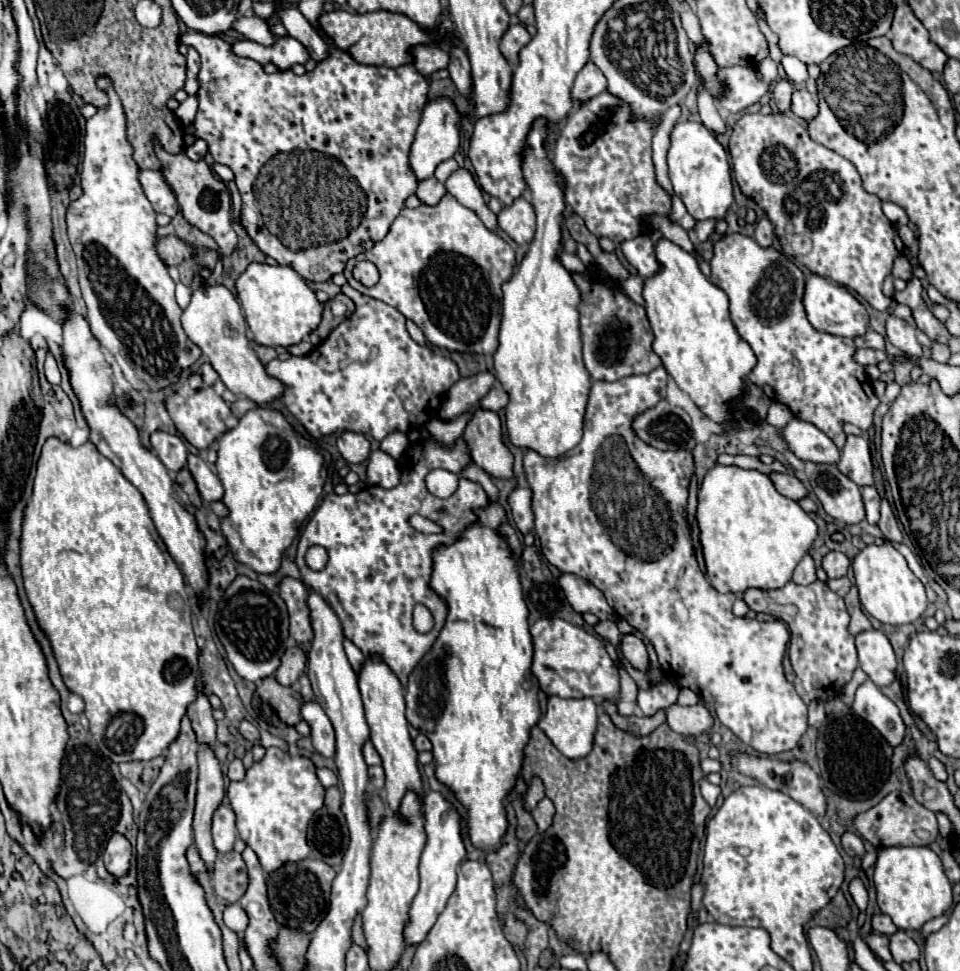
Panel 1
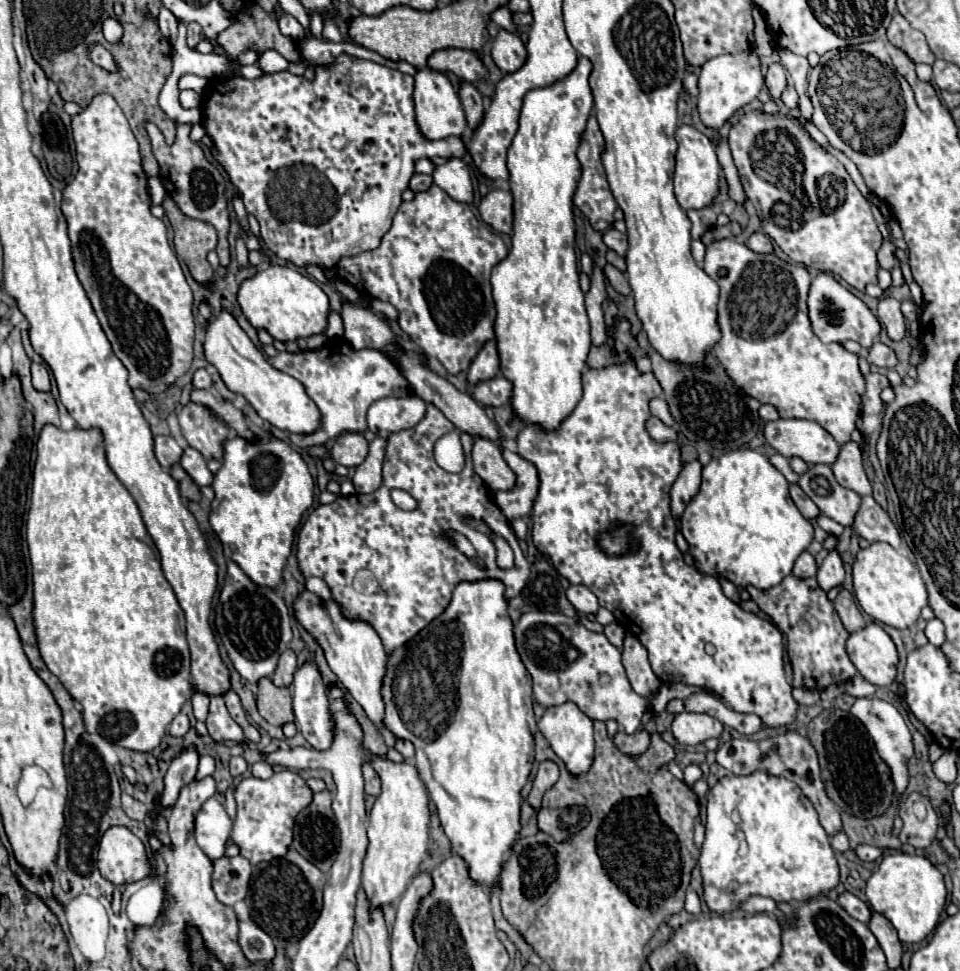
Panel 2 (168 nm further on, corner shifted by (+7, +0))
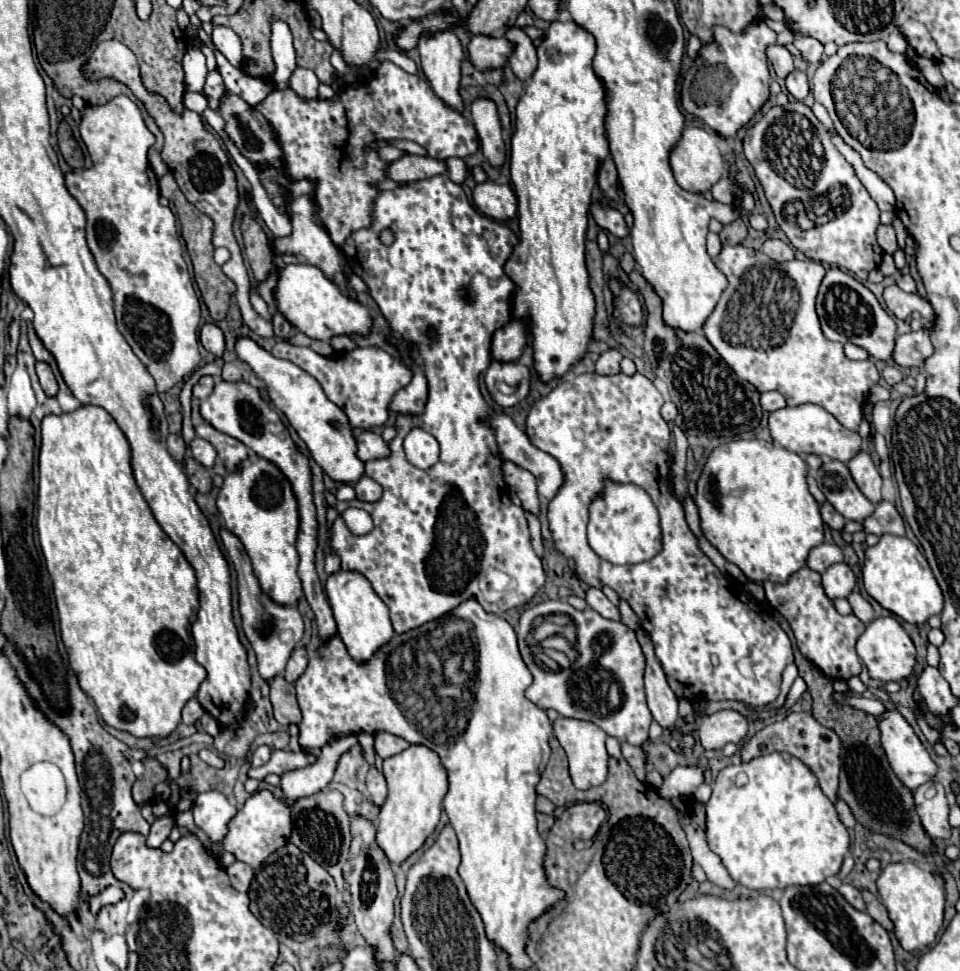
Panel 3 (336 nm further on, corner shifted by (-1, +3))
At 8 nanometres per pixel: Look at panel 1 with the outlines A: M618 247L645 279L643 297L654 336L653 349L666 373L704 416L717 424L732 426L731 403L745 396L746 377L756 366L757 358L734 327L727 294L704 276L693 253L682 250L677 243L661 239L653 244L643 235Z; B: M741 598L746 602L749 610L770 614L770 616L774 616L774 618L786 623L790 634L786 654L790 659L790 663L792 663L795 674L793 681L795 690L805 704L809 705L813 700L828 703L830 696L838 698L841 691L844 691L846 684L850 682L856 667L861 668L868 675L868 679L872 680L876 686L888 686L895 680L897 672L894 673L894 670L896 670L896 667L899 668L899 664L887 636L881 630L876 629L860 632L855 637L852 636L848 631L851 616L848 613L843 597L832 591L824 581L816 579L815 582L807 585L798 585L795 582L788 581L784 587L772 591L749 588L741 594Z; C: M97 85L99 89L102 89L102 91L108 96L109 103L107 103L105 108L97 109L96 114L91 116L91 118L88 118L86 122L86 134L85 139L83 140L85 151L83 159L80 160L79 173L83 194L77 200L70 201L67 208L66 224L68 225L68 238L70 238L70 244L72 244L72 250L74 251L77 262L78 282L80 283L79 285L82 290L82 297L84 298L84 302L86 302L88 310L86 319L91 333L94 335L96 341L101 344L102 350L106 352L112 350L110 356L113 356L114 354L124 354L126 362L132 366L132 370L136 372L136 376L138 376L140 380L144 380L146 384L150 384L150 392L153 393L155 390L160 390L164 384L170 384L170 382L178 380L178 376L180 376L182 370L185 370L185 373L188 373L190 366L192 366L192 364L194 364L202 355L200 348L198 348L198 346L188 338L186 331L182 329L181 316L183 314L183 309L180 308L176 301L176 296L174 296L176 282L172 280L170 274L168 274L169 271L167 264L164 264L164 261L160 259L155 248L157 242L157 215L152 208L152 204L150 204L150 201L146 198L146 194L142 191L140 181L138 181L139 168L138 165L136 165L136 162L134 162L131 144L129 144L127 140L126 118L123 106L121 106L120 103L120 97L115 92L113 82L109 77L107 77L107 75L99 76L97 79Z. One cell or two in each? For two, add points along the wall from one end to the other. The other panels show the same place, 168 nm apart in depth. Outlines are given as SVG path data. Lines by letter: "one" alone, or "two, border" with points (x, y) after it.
A: two, border (655, 244), (655, 258), (660, 267), (645, 279)
B: two, border (855, 637), (854, 646), (859, 666)
C: one

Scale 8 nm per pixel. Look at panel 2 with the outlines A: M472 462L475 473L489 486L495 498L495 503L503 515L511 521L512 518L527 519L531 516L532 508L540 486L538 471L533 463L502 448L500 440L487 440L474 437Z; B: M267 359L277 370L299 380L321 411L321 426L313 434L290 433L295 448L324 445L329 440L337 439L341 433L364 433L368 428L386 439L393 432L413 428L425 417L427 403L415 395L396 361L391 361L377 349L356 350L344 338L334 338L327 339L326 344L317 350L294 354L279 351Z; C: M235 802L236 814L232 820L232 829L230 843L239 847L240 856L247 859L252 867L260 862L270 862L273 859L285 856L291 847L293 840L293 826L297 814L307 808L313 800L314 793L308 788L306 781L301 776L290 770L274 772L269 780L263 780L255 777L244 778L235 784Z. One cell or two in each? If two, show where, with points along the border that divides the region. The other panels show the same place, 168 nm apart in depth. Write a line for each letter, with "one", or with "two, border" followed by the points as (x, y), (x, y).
A: two, border (502, 448), (502, 457), (516, 477), (514, 485), (510, 489), (497, 490), (493, 494)
B: two, border (414, 393), (403, 397), (389, 395), (377, 399), (366, 411), (365, 421), (368, 427)
C: one

